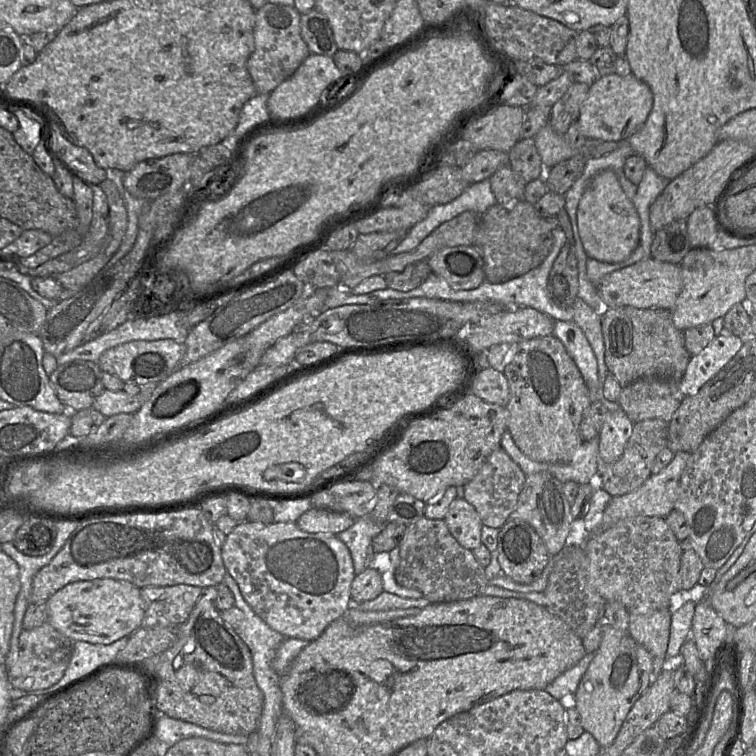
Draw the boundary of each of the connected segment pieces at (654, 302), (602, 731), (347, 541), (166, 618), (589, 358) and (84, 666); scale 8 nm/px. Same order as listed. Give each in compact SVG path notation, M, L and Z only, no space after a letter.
M649 258L606 275L597 291L604 308L635 307L639 309L662 308L671 310L682 290L679 264Z
M608 625L603 626L599 648L574 694L575 709L580 715L582 727L596 739L601 748L607 748L614 742L630 709L650 686L652 670L651 655L643 646L637 644L628 632Z
M371 514L365 515L355 519L352 526L336 535L350 551L356 575L366 569L366 558L372 553L373 539L384 524L373 519Z
M186 584L140 589L144 601L144 627L178 627L189 617L203 588Z
M556 321L552 335L565 346L592 394L592 401L595 401L599 388L598 364L585 334L573 322Z
M128 637L111 644L90 644L73 641L70 662L58 683L50 687L51 692L59 691L116 664L117 654L126 646Z

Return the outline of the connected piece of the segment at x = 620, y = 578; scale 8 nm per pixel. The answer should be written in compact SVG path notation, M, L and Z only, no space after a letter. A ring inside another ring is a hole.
M636 516L606 530L596 530L586 541L590 583L606 601L622 603L629 614L668 608L671 595L680 590L679 543L662 517Z

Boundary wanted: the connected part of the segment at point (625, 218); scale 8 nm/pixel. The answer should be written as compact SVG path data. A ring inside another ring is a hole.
M603 170L592 179L578 205L577 225L587 256L597 261L619 263L627 259L638 246L640 239L638 212L612 170Z

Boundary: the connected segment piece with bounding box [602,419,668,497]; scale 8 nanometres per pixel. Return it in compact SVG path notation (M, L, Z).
M648 419L634 423L632 434L626 443L622 456L614 463L607 464L602 474L603 489L612 497L622 496L639 488L652 474L651 469L657 455L667 447L668 423L661 419Z

